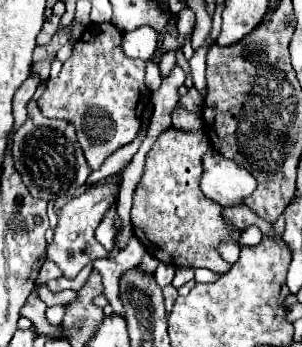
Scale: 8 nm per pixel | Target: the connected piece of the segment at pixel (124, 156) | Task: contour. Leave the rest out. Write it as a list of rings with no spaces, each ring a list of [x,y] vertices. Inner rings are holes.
[[[148,124],[142,126],[142,130],[140,130],[140,134],[136,136],[134,142],[130,142],[130,144],[126,144],[124,148],[120,148],[114,152],[114,154],[107,158],[99,170],[91,172],[85,182],[85,186],[97,184],[106,177],[126,167],[130,163],[130,160],[132,160],[132,156],[136,154],[136,150],[140,148],[140,144],[142,144],[142,140],[144,140],[144,136],[146,136],[146,128],[148,128]]]

